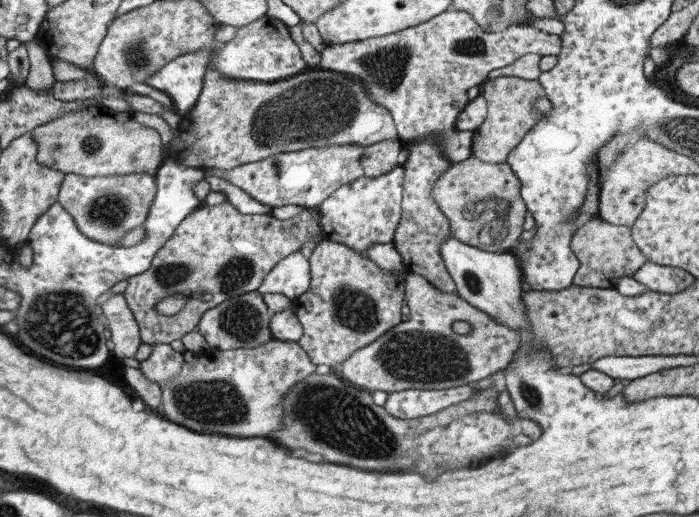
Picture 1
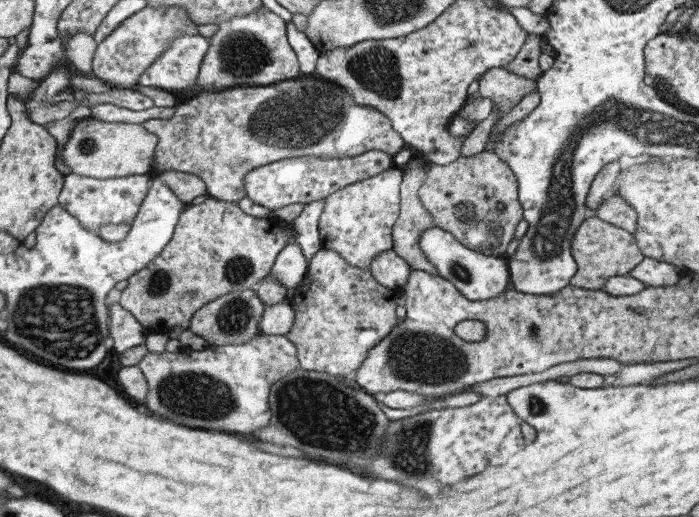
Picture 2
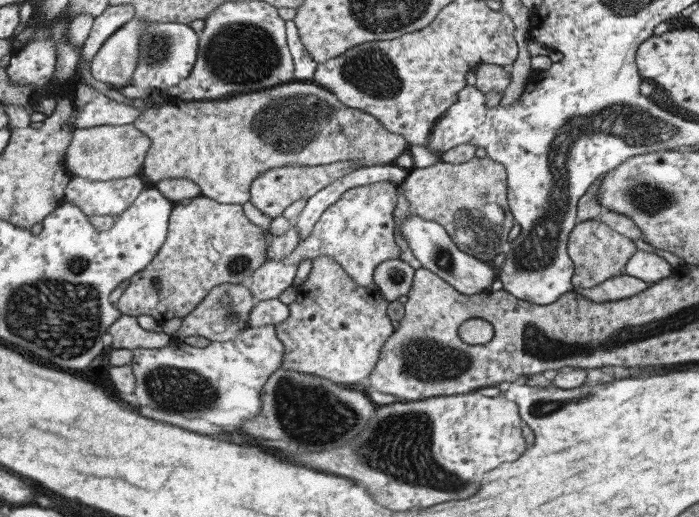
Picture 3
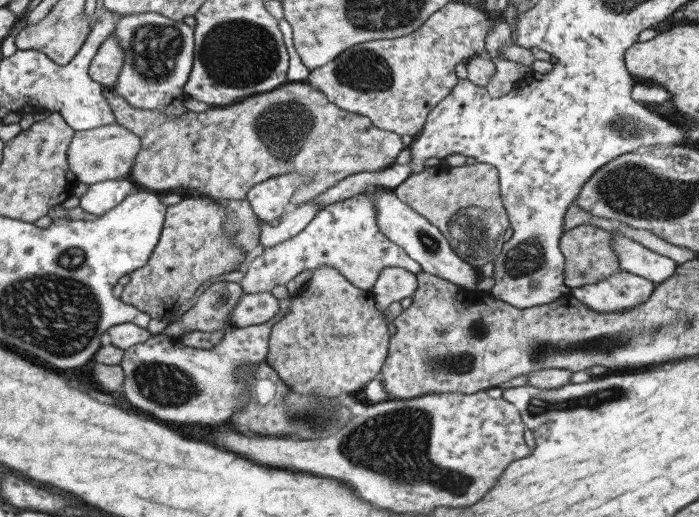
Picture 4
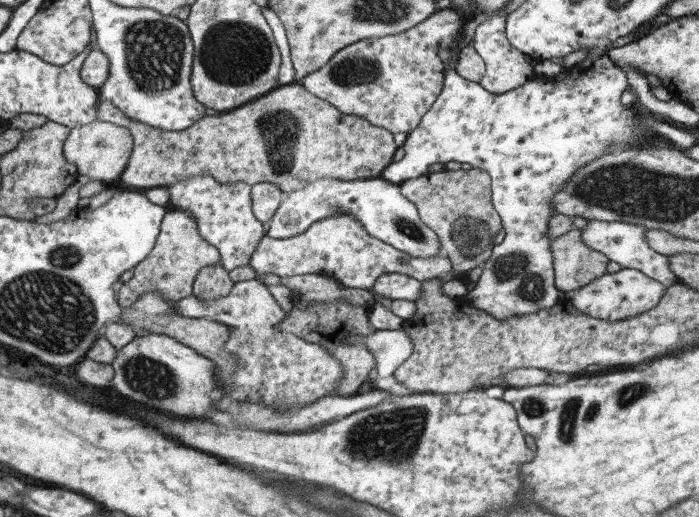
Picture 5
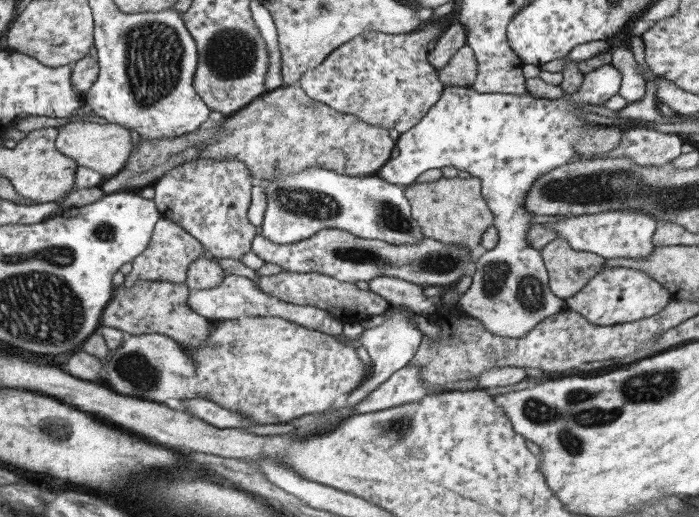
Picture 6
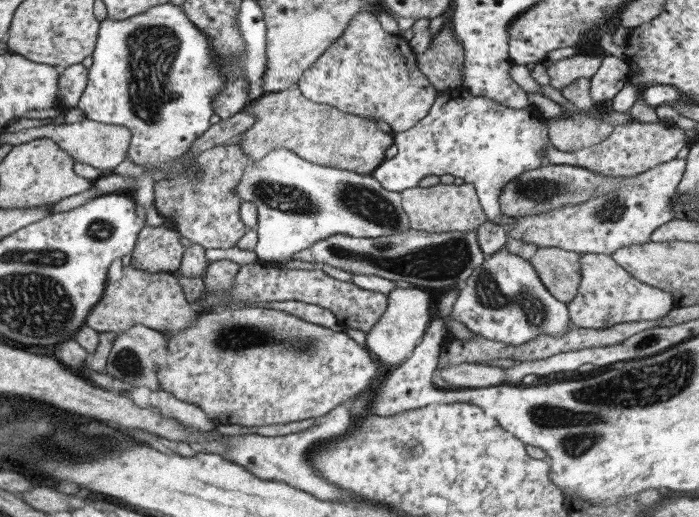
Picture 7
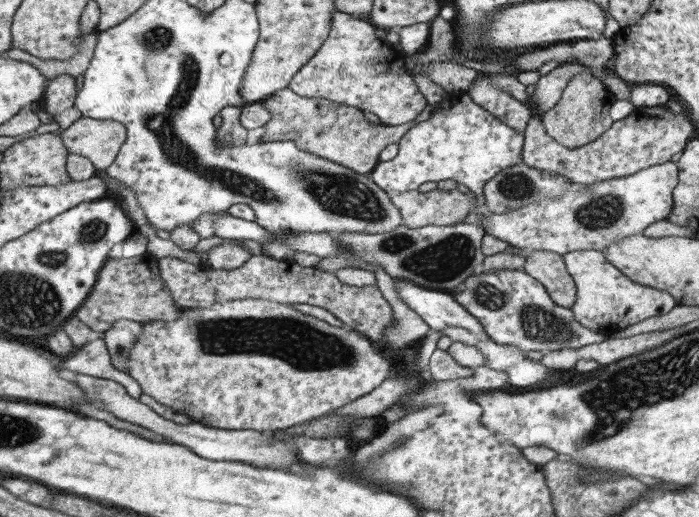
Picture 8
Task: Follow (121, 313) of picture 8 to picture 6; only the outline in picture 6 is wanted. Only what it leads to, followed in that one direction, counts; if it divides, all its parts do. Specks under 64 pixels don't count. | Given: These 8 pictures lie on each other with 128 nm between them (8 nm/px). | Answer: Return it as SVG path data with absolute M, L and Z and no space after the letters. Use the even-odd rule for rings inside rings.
M137 280L130 287L119 285L112 290L110 300L101 311L98 325L121 330L126 336L138 334L162 334L178 342L183 348L197 347L207 339L211 321L205 319L187 305L191 291L185 283L169 281Z

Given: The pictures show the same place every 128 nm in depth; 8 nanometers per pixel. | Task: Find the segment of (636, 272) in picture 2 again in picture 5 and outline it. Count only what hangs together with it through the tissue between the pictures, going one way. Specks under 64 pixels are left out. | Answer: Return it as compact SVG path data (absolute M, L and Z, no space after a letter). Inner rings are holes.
M588 220L580 230L581 242L585 246L589 246L591 250L601 252L607 260L616 262L621 268L638 270L666 287L676 281L673 272L669 270L669 262L667 262L666 256L651 250L649 245L647 245L647 241L645 241L645 227L628 222Z

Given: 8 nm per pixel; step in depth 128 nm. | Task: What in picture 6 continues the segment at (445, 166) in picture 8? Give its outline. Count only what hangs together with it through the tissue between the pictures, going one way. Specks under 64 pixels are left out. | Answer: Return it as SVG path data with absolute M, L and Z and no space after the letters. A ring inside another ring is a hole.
M606 64L583 74L582 77L583 82L578 87L578 92L573 95L563 93L559 99L535 98L527 91L517 96L499 93L478 94L470 86L465 88L443 87L440 97L419 119L419 122L409 130L398 134L394 142L399 150L397 157L387 159L376 172L379 178L402 188L415 183L415 178L423 174L425 170L440 169L443 166L453 166L479 179L481 196L493 214L492 225L497 229L498 243L491 250L482 251L476 257L470 271L471 284L468 291L458 299L455 307L467 318L477 320L485 331L495 336L521 338L543 320L561 313L561 308L566 306L563 299L556 298L549 291L547 270L545 270L539 250L533 250L527 244L525 233L531 227L530 220L533 214L525 212L523 199L525 199L529 185L533 185L533 180L559 165L573 161L573 157L577 155L577 150L573 148L573 141L577 141L577 133L581 133L581 129L587 132L587 129L606 126L591 122L590 113L585 114L579 104L604 106L608 98L618 94L621 73L613 65Z

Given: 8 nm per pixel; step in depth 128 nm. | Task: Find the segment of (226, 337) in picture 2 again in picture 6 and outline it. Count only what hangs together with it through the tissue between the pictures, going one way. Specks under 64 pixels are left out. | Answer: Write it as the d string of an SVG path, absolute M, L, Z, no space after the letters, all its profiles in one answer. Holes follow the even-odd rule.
M201 256L189 263L185 284L190 291L205 290L216 287L225 277L216 261Z

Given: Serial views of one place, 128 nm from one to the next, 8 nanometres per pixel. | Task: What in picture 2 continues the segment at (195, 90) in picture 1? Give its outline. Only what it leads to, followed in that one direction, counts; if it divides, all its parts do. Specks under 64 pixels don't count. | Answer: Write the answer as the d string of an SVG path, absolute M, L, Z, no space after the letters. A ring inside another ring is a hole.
M182 34L173 37L173 41L167 45L161 56L155 58L139 75L137 86L155 87L167 91L175 96L177 102L184 102L194 93L192 89L195 87L195 77L199 73L199 65L205 56L207 45L209 45L208 39L201 35Z

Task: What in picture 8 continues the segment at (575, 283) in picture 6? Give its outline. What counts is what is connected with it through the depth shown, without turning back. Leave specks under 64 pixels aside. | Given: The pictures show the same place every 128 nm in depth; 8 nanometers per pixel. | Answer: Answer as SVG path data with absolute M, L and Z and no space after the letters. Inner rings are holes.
M530 251L521 268L543 285L548 298L563 309L571 309L576 295L576 286L565 270L563 255L547 251Z

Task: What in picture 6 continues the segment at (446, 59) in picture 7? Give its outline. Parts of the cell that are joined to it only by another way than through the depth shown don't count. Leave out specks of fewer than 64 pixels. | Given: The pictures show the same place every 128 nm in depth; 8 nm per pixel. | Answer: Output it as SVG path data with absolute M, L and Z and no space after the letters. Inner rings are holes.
M460 46L450 57L444 70L437 70L437 78L443 87L467 87L475 79L477 62L469 46Z

